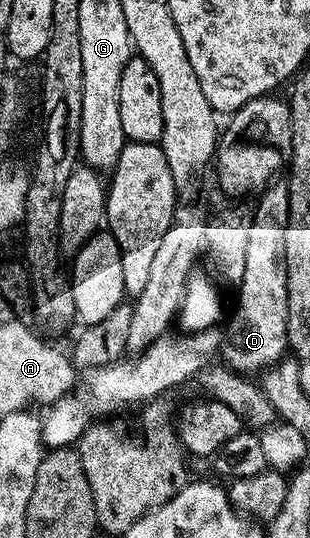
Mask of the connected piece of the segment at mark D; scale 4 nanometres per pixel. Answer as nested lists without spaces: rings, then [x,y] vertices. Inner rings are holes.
[[[286,181],[271,182],[257,200],[252,211],[245,271],[237,285],[237,304],[220,347],[222,361],[234,372],[246,376],[262,373],[278,363],[289,344],[286,234],[290,218]]]

